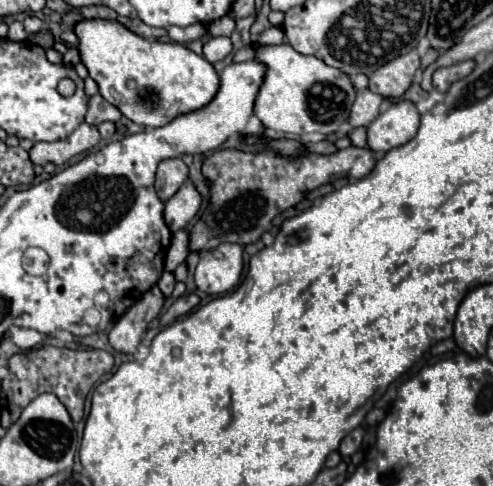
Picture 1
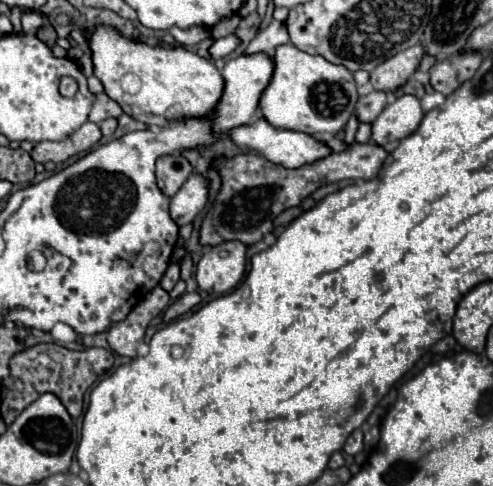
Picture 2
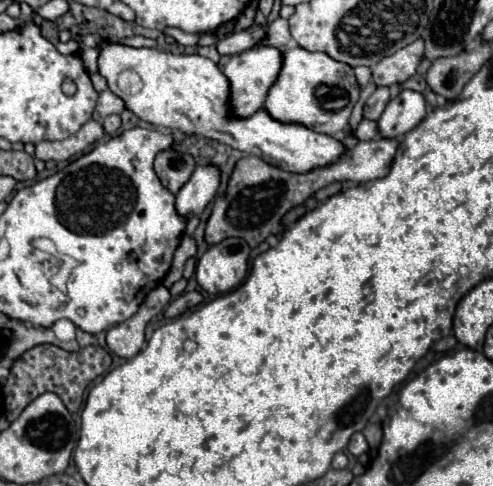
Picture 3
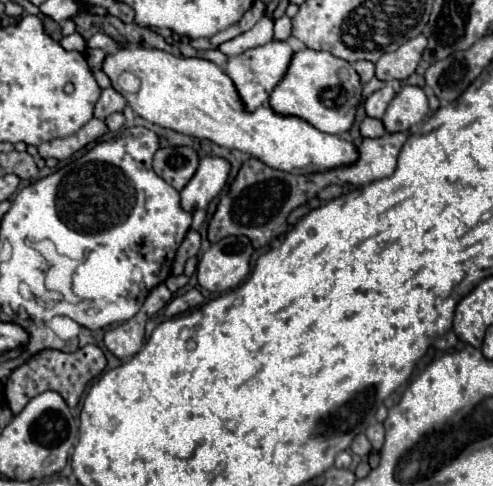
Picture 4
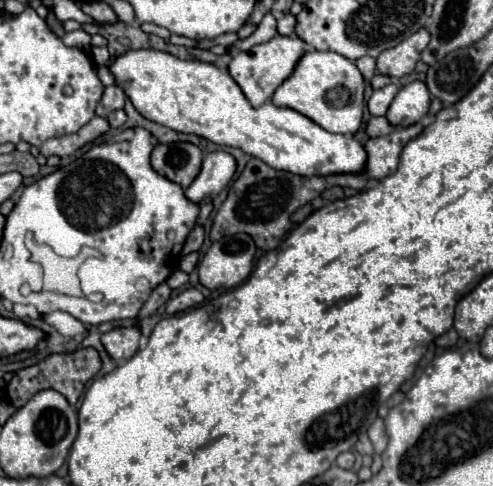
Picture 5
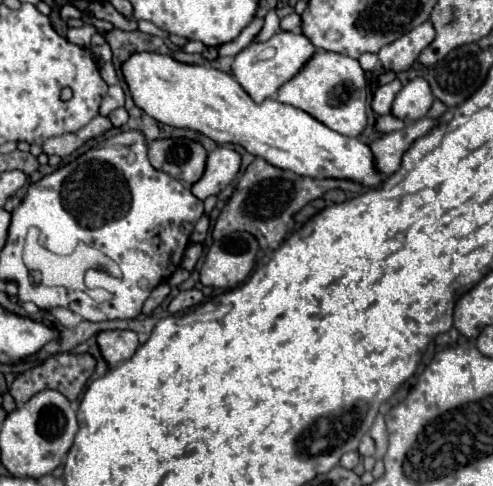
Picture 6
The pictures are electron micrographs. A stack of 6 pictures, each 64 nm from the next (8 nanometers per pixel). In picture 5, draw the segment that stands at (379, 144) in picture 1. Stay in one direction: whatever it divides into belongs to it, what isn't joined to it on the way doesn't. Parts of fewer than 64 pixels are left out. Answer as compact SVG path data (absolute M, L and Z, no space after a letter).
M410 82L406 84L394 98L394 102L388 108L388 122L392 126L412 126L418 124L426 114L430 106L430 94L424 82Z

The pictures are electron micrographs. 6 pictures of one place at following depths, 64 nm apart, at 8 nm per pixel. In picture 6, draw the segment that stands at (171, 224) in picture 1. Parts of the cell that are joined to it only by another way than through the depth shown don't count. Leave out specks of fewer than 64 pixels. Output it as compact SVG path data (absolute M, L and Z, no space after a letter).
M218 146L208 154L206 170L202 178L196 184L192 184L190 192L204 202L208 196L216 196L222 188L226 188L238 174L238 170L240 170L240 154L226 146Z

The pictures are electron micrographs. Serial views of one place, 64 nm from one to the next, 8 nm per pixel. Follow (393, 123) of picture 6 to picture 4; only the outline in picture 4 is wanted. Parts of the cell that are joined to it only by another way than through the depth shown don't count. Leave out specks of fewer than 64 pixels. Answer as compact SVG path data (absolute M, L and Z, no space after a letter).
M364 118L362 124L360 124L360 136L362 138L378 138L382 136L386 130L382 126L380 120L374 120L374 118Z

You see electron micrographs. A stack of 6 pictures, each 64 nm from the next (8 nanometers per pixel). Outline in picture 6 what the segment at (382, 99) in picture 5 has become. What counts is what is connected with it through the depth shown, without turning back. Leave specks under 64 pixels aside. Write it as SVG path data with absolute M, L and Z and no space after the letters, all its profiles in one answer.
M394 80L390 84L378 86L378 90L374 92L374 98L372 98L372 110L374 110L374 114L390 114L394 96L398 94L400 88L402 88L400 80Z

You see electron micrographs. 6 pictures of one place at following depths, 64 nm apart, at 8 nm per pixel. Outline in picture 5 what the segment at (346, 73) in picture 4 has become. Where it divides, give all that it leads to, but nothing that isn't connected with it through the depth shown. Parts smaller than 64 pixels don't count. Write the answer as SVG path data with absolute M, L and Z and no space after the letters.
M318 50L304 52L290 78L284 80L272 96L272 104L292 108L334 134L354 134L360 128L362 102L364 102L364 78L358 72L356 64L336 52L318 52Z

